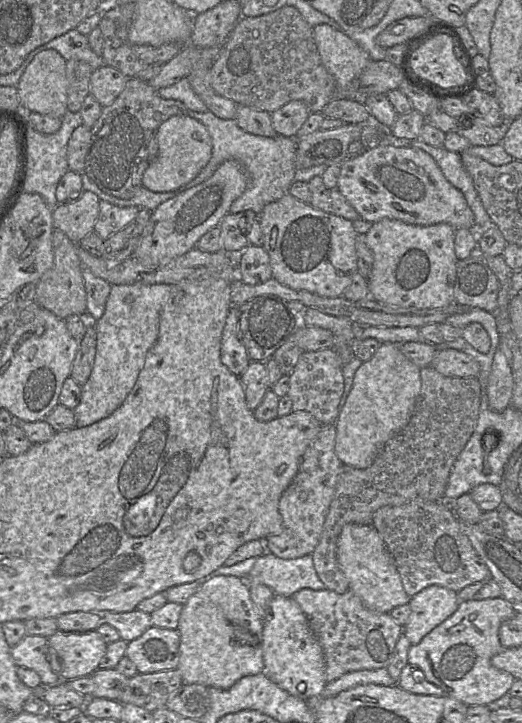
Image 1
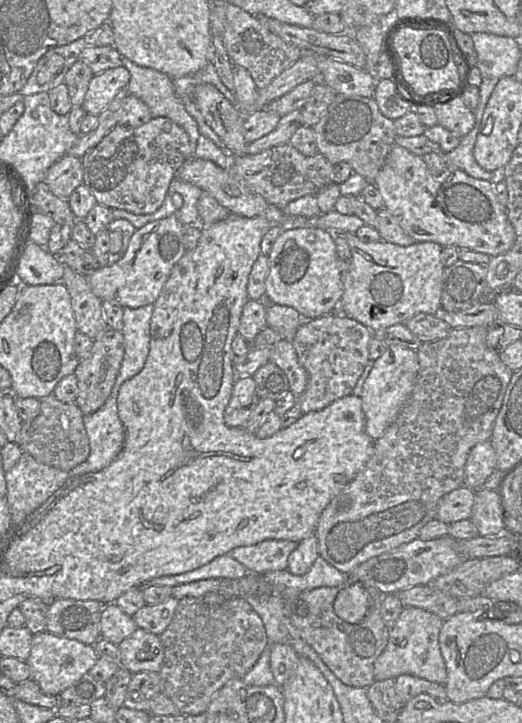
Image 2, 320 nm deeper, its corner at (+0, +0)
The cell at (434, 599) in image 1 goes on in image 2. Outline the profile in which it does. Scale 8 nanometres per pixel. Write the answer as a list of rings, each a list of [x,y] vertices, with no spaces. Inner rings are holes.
[[[405,607],[390,629],[387,646],[374,662],[375,681],[395,679],[399,675],[410,674],[445,684],[447,670],[439,646],[439,634],[443,622],[443,619],[432,612],[417,607]]]

